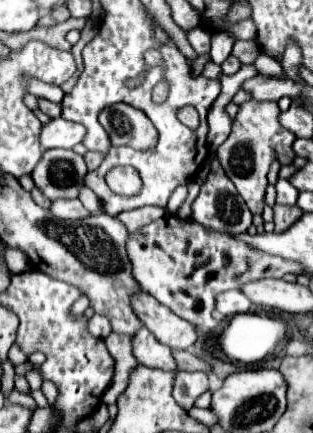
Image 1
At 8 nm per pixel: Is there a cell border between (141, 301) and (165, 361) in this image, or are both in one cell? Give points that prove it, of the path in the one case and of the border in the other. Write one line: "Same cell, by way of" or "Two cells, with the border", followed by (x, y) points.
Two cells, with the border (143, 325), (145, 325), (145, 327), (148, 330), (150, 330), (150, 332), (159, 340), (159, 343), (165, 344), (167, 347), (170, 347), (173, 351)

